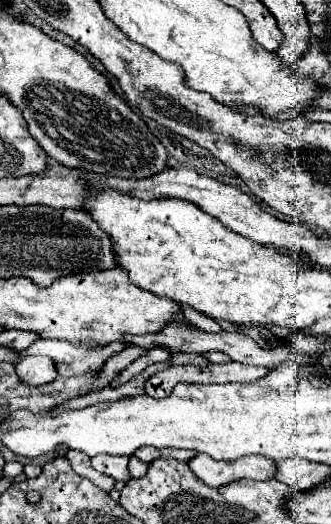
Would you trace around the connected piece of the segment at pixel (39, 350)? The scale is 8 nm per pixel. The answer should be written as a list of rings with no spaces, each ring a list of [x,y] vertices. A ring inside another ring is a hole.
[[[39,339],[31,349],[23,351],[23,357],[27,357],[27,355],[53,357],[59,375],[73,377],[73,375],[101,371],[105,361],[117,351],[119,351],[119,347],[113,349],[113,345],[107,345],[105,349],[79,349],[79,347],[73,347],[73,343],[69,343],[69,341]]]

